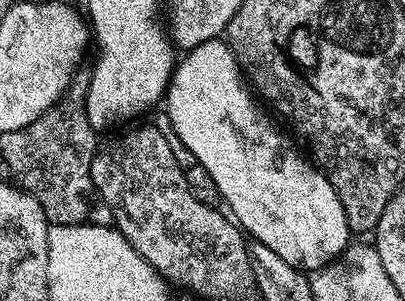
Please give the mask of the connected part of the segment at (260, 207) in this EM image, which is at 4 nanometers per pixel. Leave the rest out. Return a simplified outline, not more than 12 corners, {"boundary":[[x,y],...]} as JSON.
{"boundary":[[226,40],[178,58],[166,124],[252,242],[304,271],[353,234]]}

